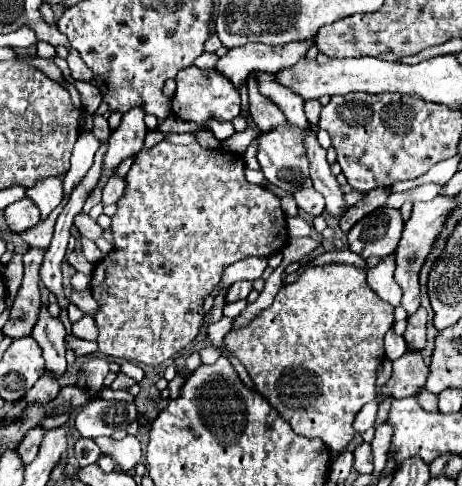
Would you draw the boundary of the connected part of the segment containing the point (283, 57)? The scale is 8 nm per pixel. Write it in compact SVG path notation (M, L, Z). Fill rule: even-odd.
M301 41L295 45L285 45L283 49L275 49L263 43L251 43L243 47L229 49L225 57L221 57L215 65L219 73L223 73L235 89L247 81L251 71L267 71L275 73L275 69L285 69L285 65L295 65L295 61L303 59L313 41Z

